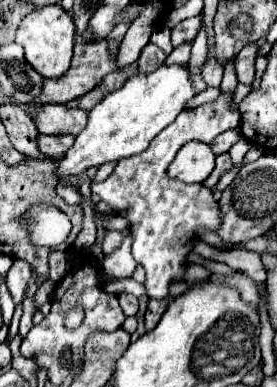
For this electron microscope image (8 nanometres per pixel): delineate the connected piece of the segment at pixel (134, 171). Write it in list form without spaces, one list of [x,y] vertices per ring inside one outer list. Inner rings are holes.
[[[221,94],[215,102],[201,104],[181,112],[179,118],[159,132],[147,150],[117,162],[115,170],[105,182],[91,184],[91,192],[127,218],[129,234],[133,238],[133,258],[145,268],[145,290],[149,298],[167,298],[169,282],[181,280],[185,270],[185,256],[193,250],[193,240],[199,230],[219,228],[219,210],[213,192],[203,184],[183,184],[171,180],[165,172],[179,148],[191,140],[213,142],[221,132],[239,126],[239,110],[231,108],[231,96]]]

